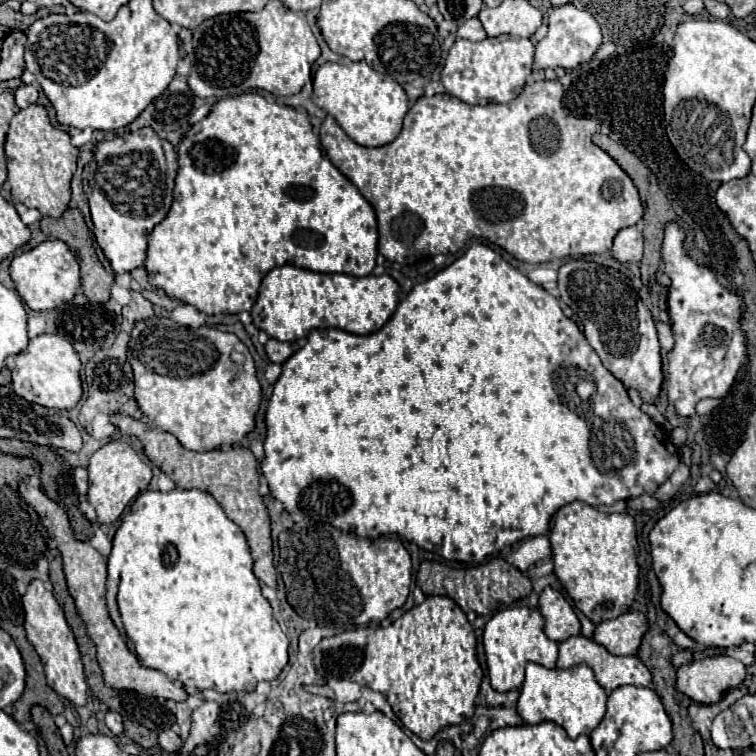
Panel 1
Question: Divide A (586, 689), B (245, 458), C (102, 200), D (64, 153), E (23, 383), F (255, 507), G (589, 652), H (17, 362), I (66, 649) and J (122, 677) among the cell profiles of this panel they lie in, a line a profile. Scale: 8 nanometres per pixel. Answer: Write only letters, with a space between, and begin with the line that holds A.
A
B F
C
D
E H
G
I
J

